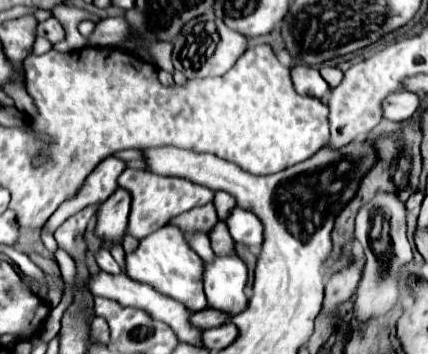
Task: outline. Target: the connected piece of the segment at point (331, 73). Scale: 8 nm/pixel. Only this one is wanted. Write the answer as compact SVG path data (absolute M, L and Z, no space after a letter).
M321 68L321 76L325 78L325 82L327 82L331 88L335 88L335 86L341 82L343 72L341 72L339 68Z

